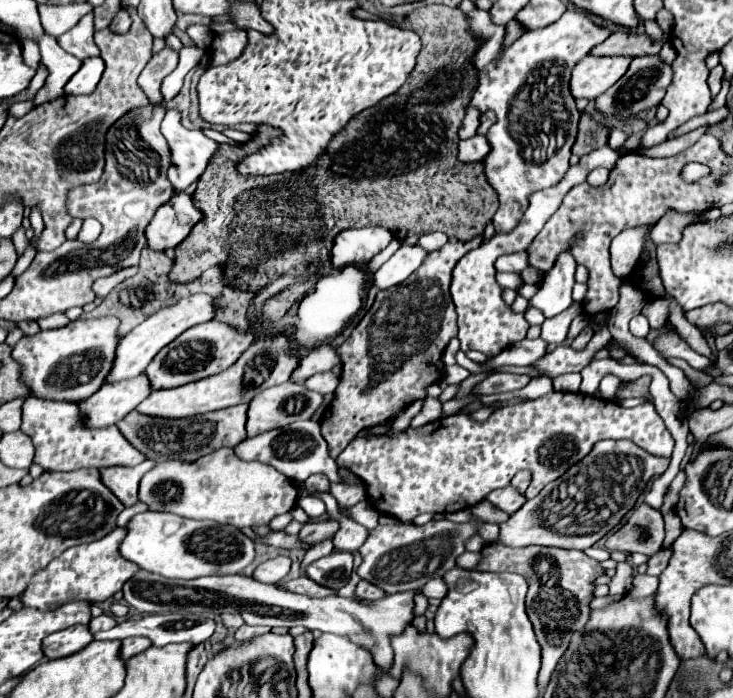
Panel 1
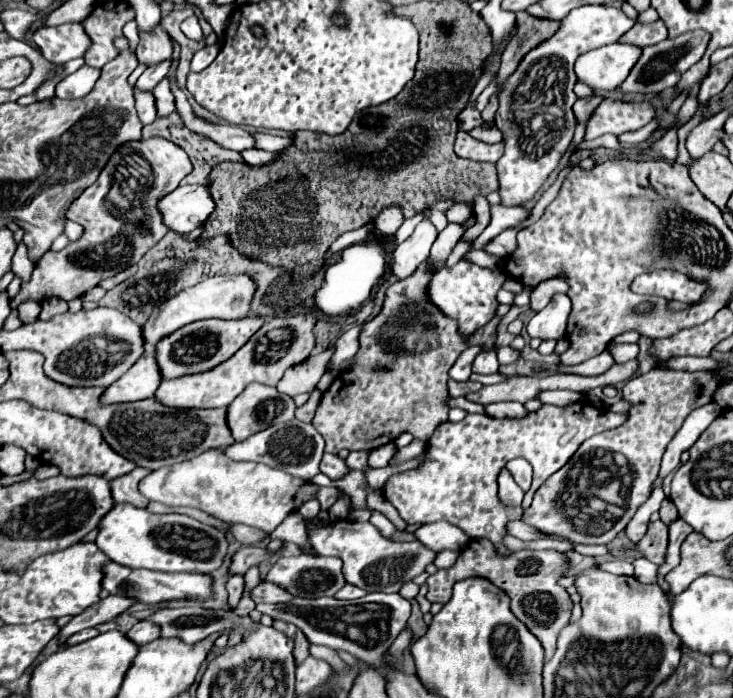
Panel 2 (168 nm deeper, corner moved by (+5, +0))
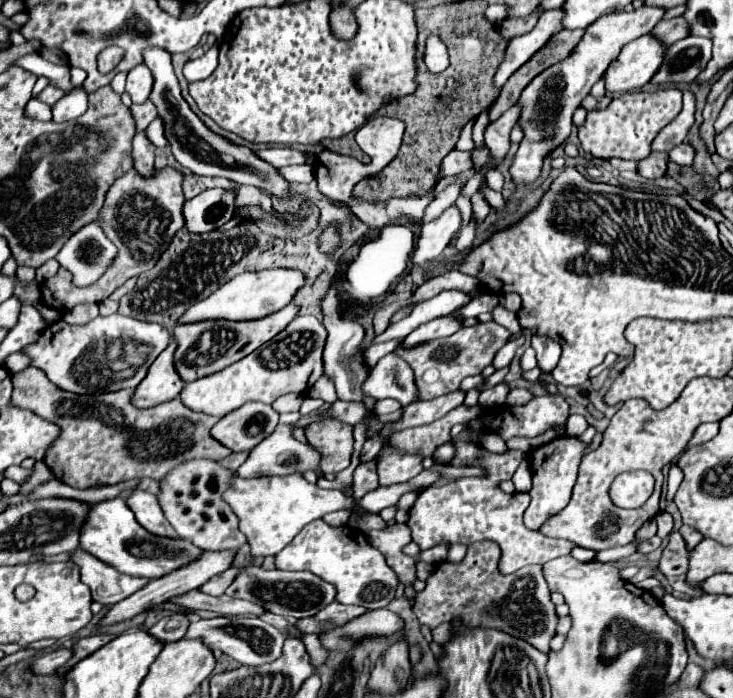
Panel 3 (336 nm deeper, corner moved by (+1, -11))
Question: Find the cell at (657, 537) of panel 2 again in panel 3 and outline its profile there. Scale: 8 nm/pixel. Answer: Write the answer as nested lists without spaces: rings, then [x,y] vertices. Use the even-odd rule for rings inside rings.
[[[674,531],[670,535],[670,543],[664,549],[658,567],[666,577],[668,575],[686,575],[686,571],[688,571],[688,547],[686,547],[686,541],[682,539],[680,531]]]

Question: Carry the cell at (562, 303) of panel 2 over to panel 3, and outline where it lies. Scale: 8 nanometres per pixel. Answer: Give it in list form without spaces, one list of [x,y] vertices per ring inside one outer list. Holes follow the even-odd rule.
[[[534,335],[532,337],[532,347],[536,351],[536,359],[538,359],[538,367],[542,373],[552,373],[558,359],[560,359],[560,345],[552,343],[552,339],[544,339]]]

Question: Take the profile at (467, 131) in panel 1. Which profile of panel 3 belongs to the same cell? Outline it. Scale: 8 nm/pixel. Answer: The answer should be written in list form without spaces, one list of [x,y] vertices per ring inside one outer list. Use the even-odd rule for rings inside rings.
[[[514,105],[498,121],[494,121],[494,123],[490,123],[486,127],[486,133],[484,135],[486,135],[486,147],[490,151],[490,159],[484,165],[484,169],[498,167],[504,161],[506,151],[510,149],[510,131],[512,131],[512,127],[516,125],[516,121],[520,117],[518,111],[520,111],[520,107]]]

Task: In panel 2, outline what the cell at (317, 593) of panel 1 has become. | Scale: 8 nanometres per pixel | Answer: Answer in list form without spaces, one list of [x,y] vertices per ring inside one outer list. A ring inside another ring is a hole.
[[[260,582],[260,584],[252,590],[252,598],[254,598],[256,604],[258,604],[258,602],[270,602],[270,604],[274,604],[274,602],[288,602],[288,600],[294,598],[294,594],[290,596],[290,594],[286,592],[286,588],[280,588],[278,584]]]

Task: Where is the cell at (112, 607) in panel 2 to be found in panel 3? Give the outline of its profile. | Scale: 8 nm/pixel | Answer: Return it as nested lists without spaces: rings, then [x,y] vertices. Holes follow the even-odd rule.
[[[224,549],[224,551],[204,551],[194,563],[188,563],[188,565],[184,565],[184,567],[180,567],[180,569],[176,569],[176,571],[172,571],[172,573],[168,573],[168,575],[164,575],[164,577],[160,577],[160,579],[152,579],[146,587],[142,587],[140,591],[136,591],[134,595],[130,595],[128,599],[124,599],[124,601],[120,601],[120,603],[116,603],[110,611],[108,611],[108,615],[100,621],[100,627],[106,627],[106,625],[114,625],[114,623],[118,623],[118,621],[124,621],[124,619],[130,619],[130,617],[134,617],[134,615],[138,615],[138,613],[142,613],[142,611],[148,611],[152,605],[158,605],[158,603],[164,603],[164,601],[168,601],[170,597],[174,597],[174,595],[182,595],[182,593],[186,593],[186,591],[192,591],[192,589],[198,589],[202,583],[206,583],[208,579],[212,579],[214,575],[220,575],[222,571],[226,571],[228,567],[232,567],[232,561],[234,561],[234,557],[236,557],[236,553],[238,553],[238,549]]]

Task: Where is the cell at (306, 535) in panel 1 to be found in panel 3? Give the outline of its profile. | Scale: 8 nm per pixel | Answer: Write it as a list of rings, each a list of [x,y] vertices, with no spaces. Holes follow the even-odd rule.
[[[230,567],[228,571],[224,571],[224,573],[212,577],[210,581],[206,581],[206,583],[200,587],[200,591],[202,591],[202,593],[208,593],[208,595],[214,595],[214,597],[222,595],[222,593],[226,591],[226,587],[232,583],[232,577],[236,577],[236,571],[238,571],[238,567]]]

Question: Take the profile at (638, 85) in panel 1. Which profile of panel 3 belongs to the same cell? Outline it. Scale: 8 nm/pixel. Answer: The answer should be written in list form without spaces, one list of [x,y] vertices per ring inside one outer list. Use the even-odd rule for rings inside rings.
[[[686,37],[670,45],[660,71],[652,77],[654,85],[692,83],[706,67],[712,53],[712,41],[704,37]]]

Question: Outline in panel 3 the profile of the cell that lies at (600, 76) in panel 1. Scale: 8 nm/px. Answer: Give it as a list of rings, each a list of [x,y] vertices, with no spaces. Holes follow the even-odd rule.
[[[644,35],[624,47],[616,63],[604,73],[608,93],[626,93],[644,87],[664,63],[668,45],[652,35]]]

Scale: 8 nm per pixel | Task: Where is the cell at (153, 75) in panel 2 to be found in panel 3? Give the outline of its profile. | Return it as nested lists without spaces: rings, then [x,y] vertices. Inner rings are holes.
[[[152,101],[144,103],[144,107],[140,107],[140,105],[132,105],[130,111],[132,111],[134,119],[136,119],[136,133],[144,131],[144,129],[156,119],[156,109],[152,107]]]

